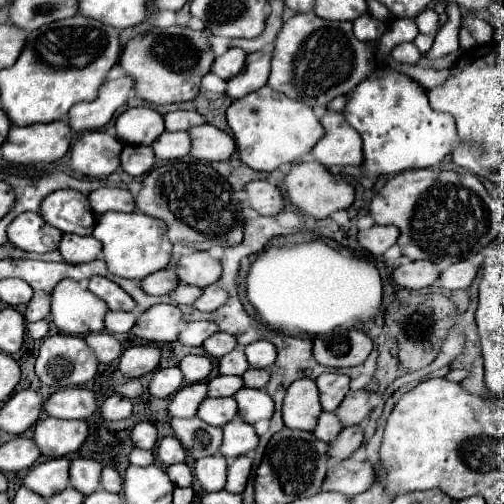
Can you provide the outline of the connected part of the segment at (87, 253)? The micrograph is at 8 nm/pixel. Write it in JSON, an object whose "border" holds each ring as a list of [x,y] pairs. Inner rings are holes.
{"border":[[[63,235],[59,253],[63,257],[101,257],[101,243],[95,237],[81,237],[81,235]]]}

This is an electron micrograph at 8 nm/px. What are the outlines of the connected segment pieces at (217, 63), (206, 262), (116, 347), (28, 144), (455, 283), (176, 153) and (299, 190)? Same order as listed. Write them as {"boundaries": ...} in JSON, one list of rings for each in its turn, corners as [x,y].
{"boundaries":[[[[231,47],[213,61],[211,71],[227,81],[227,79],[235,77],[239,73],[239,69],[243,69],[243,65],[245,65],[245,51]]],[[[195,251],[179,259],[175,273],[181,283],[203,289],[221,277],[221,265],[207,251]]],[[[103,331],[101,333],[89,333],[85,337],[85,341],[93,349],[93,353],[95,353],[99,363],[111,363],[121,353],[119,341],[113,335],[109,335],[109,333],[103,333]]],[[[67,121],[11,127],[5,143],[1,145],[1,153],[9,163],[51,163],[67,153],[69,143],[71,129]]],[[[459,261],[451,267],[447,267],[445,271],[441,271],[437,283],[443,289],[467,289],[473,281],[473,277],[477,275],[477,267],[473,267],[469,261]]],[[[165,131],[151,145],[151,149],[155,151],[157,159],[181,159],[189,153],[189,149],[191,149],[189,143],[191,143],[191,139],[189,139],[187,131],[175,131],[175,133]]],[[[317,161],[311,163],[297,163],[291,167],[291,171],[285,175],[285,185],[287,185],[287,195],[291,203],[305,215],[311,215],[315,219],[327,219],[331,213],[339,209],[347,209],[353,199],[355,191],[353,187],[339,175],[331,175],[323,165]]]]}

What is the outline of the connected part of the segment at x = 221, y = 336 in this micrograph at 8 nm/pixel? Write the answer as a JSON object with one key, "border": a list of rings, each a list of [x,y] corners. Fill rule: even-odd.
{"border":[[[217,331],[217,333],[213,333],[211,337],[207,337],[201,347],[203,347],[209,355],[213,355],[213,357],[219,359],[219,357],[223,357],[225,353],[229,353],[231,349],[237,347],[237,339],[231,337],[229,333]]]}

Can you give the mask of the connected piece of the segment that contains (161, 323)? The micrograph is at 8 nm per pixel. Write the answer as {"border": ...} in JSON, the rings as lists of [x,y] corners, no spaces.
{"border":[[[153,305],[137,317],[131,333],[145,341],[169,343],[177,341],[181,323],[183,315],[175,305]]]}

